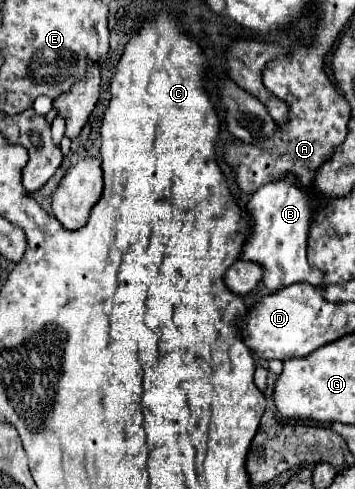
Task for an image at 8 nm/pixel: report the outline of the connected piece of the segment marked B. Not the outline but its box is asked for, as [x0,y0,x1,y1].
[242,176,322,292]

